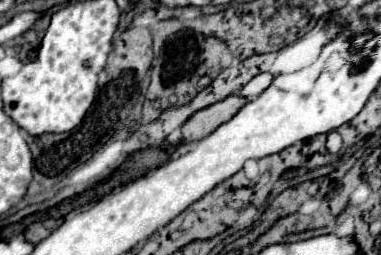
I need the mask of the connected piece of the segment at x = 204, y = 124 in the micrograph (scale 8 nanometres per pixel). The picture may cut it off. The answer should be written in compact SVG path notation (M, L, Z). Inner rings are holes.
M231 95L207 109L201 109L197 111L189 121L183 123L181 127L181 145L187 145L187 143L193 143L197 139L203 139L207 137L207 133L213 133L221 123L225 123L227 119L231 119L241 107L243 107L245 99L239 97L239 95Z

